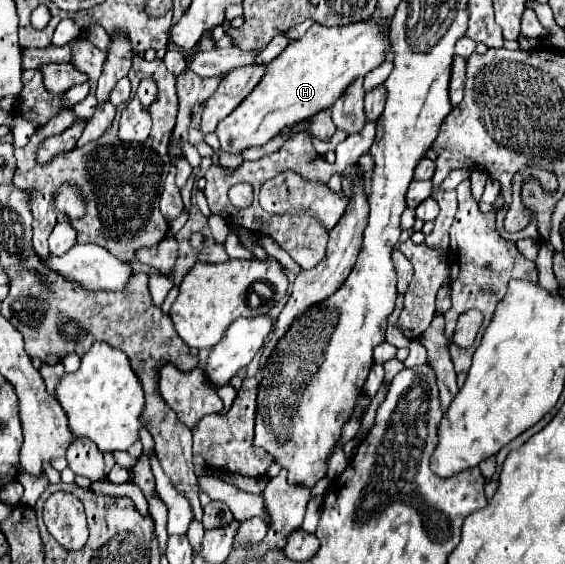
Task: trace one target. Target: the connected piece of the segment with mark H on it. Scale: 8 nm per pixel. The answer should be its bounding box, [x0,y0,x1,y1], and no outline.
[218,18,390,154]

